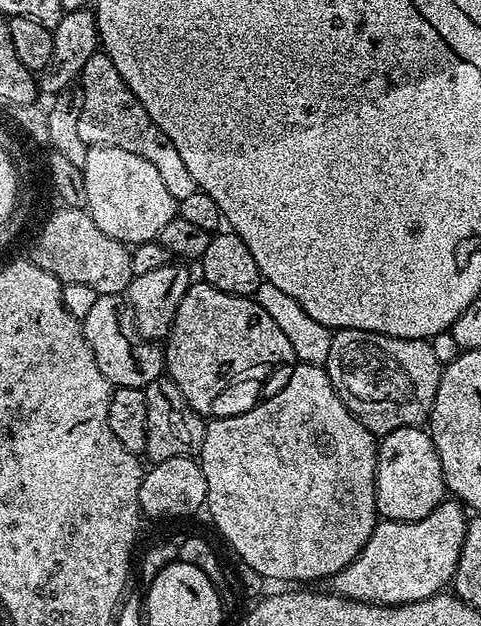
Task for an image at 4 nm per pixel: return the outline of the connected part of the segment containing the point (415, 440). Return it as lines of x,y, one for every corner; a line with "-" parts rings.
423,427
399,428
379,441
376,450
376,511
383,519
421,520
445,498
442,462
431,435

